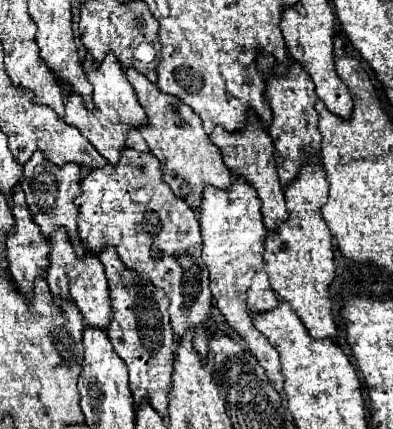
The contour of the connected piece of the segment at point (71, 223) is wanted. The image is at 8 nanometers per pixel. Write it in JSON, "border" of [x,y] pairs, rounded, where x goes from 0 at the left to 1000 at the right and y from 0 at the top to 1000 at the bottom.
{"border":[[[89,354],[84,368],[64,382],[59,401],[59,424],[53,438],[69,462],[69,485],[84,499],[84,513],[104,531],[104,550],[125,559],[125,545],[145,536],[145,527],[165,527],[165,541],[176,545],[176,559],[186,573],[196,573],[196,592],[216,592],[216,578],[206,573],[201,545],[196,545],[196,480],[186,476],[191,462],[206,452],[206,392],[191,382],[165,382],[160,392],[135,387],[130,378],[115,373],[104,354]]]}

